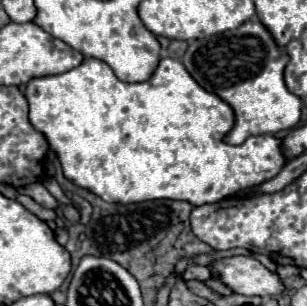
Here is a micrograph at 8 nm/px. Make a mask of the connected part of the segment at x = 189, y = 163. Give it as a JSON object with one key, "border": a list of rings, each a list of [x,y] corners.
{"border":[[[164,57],[158,65],[158,69],[154,71],[152,79],[144,81],[144,83],[124,83],[120,81],[112,69],[100,61],[100,59],[84,59],[84,63],[80,67],[74,67],[72,71],[68,73],[62,73],[62,75],[50,75],[50,77],[38,77],[38,79],[32,79],[26,87],[26,99],[30,103],[30,123],[42,131],[52,147],[52,151],[58,155],[60,163],[62,163],[62,169],[64,169],[64,175],[76,183],[78,187],[84,187],[88,191],[92,191],[94,195],[102,197],[104,201],[114,201],[114,203],[136,203],[136,201],[154,201],[154,199],[174,199],[174,201],[192,201],[194,207],[200,207],[200,205],[208,205],[208,203],[218,203],[222,201],[224,197],[228,195],[234,195],[236,191],[240,189],[246,189],[246,187],[252,187],[252,185],[260,185],[272,177],[276,177],[280,173],[280,169],[284,169],[284,165],[288,163],[288,159],[284,157],[284,151],[282,151],[282,139],[274,137],[274,135],[256,135],[256,137],[248,137],[242,145],[228,145],[224,141],[224,137],[232,131],[234,127],[234,111],[232,107],[216,97],[214,93],[208,93],[206,89],[202,89],[194,79],[192,75],[184,69],[184,65],[178,61],[178,59],[170,59],[170,57]]]}

